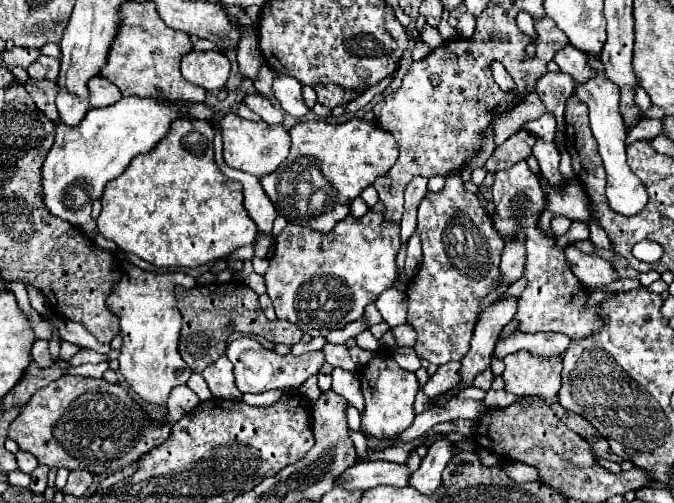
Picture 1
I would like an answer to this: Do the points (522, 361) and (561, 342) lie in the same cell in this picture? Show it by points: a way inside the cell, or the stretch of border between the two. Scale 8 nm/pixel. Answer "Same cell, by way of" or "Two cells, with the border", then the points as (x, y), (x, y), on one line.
Two cells, with the border (502, 359), (505, 359), (509, 354), (514, 354), (521, 350), (527, 350), (527, 352), (543, 358), (553, 359), (562, 357)

